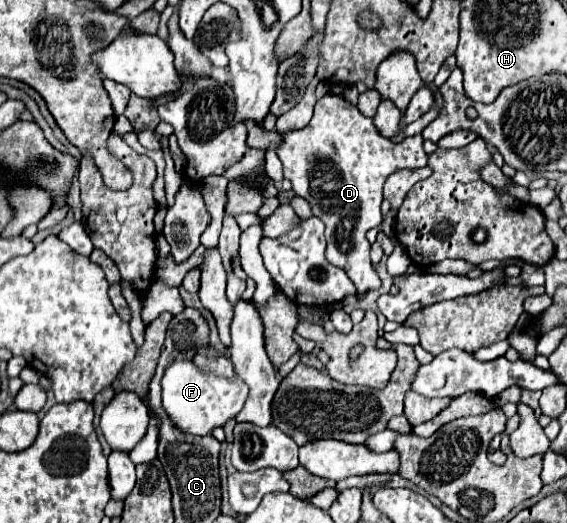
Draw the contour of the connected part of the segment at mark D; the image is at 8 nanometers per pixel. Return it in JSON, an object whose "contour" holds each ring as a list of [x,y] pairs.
{"contour":[[[327,94],[315,104],[315,114],[303,130],[289,132],[283,138],[283,144],[277,150],[277,156],[283,164],[283,174],[293,182],[293,190],[297,196],[305,198],[311,208],[313,216],[321,218],[325,224],[325,238],[327,238],[327,260],[347,272],[351,282],[355,284],[357,292],[369,292],[381,286],[377,272],[369,260],[369,240],[365,234],[381,224],[381,202],[383,202],[383,184],[395,170],[415,170],[427,166],[427,154],[423,150],[423,136],[405,138],[401,144],[393,144],[389,138],[383,138],[371,118],[365,118],[355,106],[347,104],[341,96]]]}

